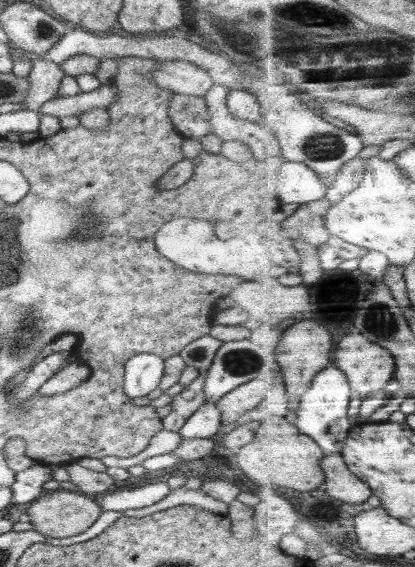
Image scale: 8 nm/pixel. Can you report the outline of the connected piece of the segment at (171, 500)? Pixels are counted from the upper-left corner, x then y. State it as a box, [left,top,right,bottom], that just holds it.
[122,487,228,518]

